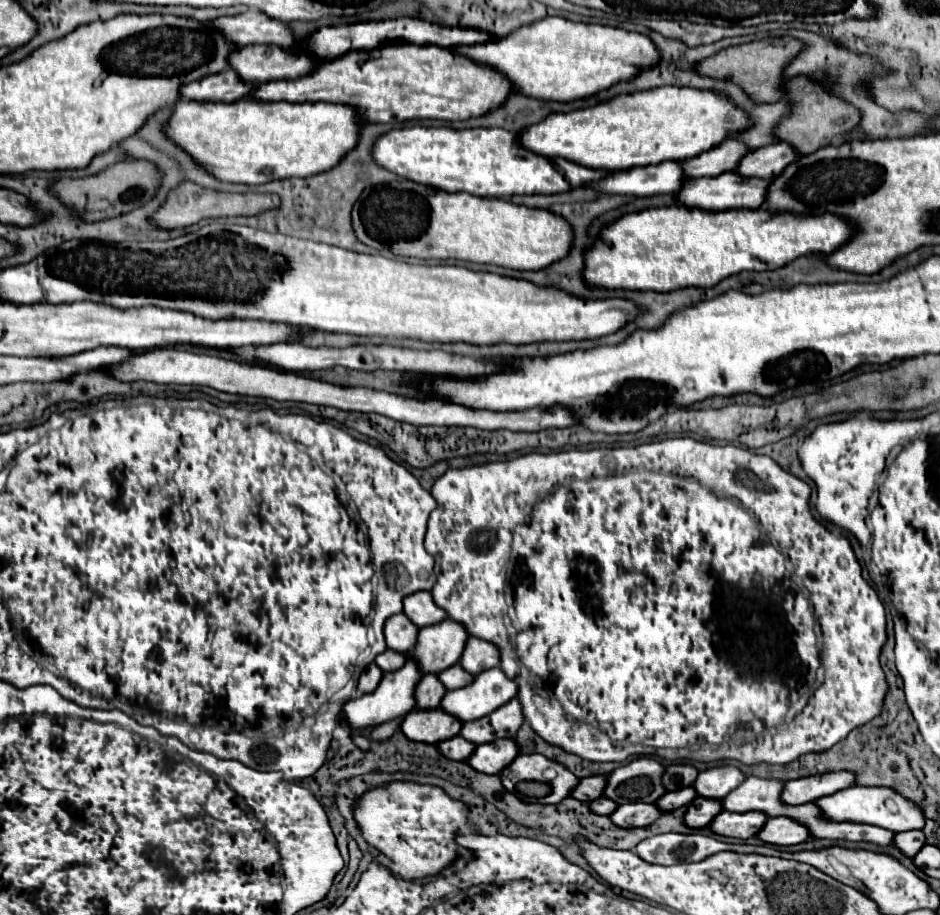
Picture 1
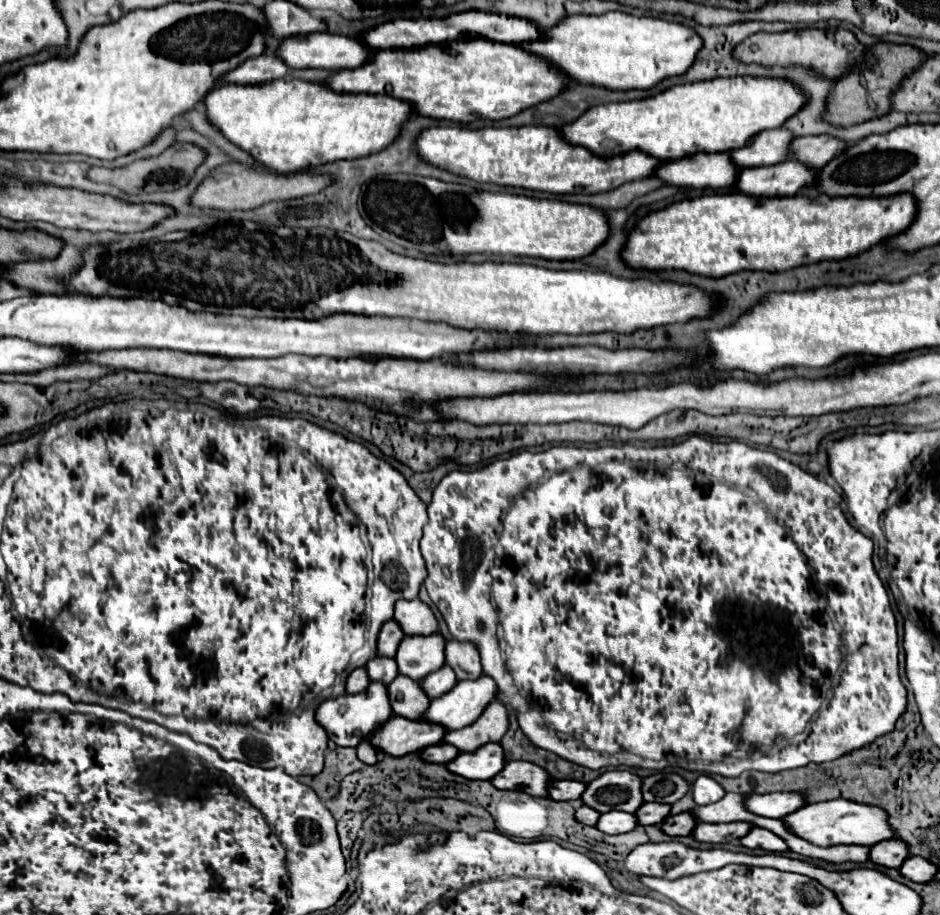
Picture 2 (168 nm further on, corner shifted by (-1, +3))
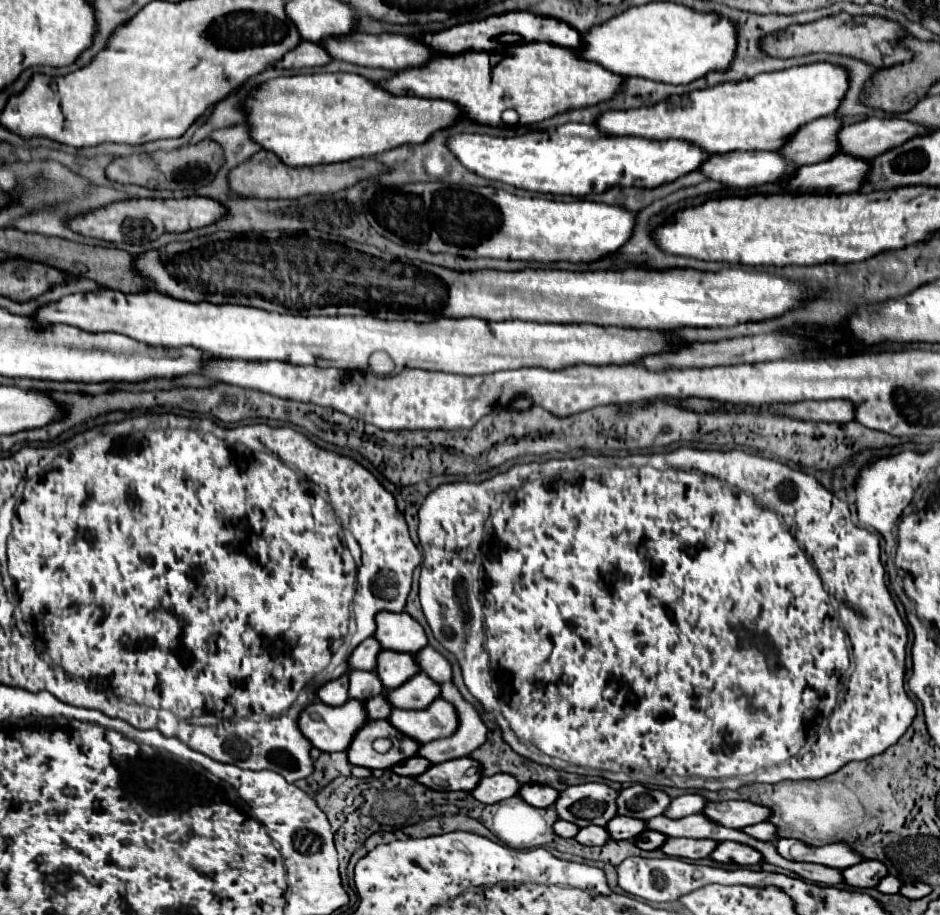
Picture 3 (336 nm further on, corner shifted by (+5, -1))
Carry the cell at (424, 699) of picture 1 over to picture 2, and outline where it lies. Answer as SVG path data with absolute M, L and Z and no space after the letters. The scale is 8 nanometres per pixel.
M397 676L391 684L387 684L387 694L393 712L403 718L417 720L421 712L429 708L429 700L425 698L419 682L413 682L405 676Z

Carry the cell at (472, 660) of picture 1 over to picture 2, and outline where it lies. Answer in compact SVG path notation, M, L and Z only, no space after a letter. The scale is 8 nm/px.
M457 640L447 642L445 662L453 668L457 680L477 680L481 676L481 658L473 644Z

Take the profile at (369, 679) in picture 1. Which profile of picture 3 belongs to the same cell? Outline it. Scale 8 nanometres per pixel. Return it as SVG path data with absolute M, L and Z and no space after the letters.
M341 676L333 682L327 682L319 692L319 700L323 700L329 706L341 706L349 700L349 678Z

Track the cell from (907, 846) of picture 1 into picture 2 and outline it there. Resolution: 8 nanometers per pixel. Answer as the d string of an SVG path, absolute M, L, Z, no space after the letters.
M883 840L879 844L875 844L869 850L869 860L877 866L885 866L885 868L901 868L903 860L907 858L907 850L905 844L901 840Z

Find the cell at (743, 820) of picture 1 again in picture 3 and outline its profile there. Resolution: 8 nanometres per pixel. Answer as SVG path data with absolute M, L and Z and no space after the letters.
M667 838L663 844L663 852L667 856L679 856L679 858L689 858L689 860L699 860L707 858L719 842L715 840L695 840L695 838Z

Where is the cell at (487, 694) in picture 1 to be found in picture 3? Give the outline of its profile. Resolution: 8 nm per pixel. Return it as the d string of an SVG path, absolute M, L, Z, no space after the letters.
M441 696L433 700L433 704L425 710L403 712L395 708L389 720L391 724L399 726L403 734L413 736L421 744L427 744L435 738L447 738L459 728L457 708Z

